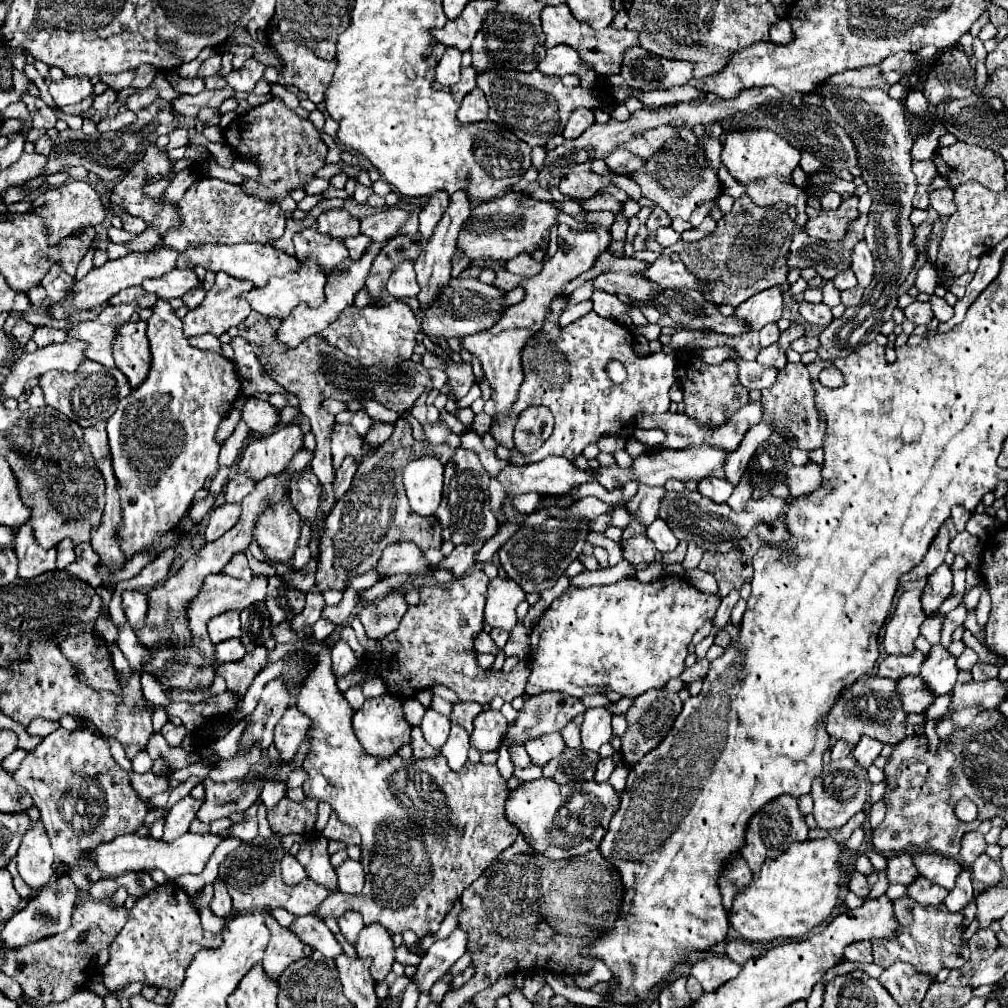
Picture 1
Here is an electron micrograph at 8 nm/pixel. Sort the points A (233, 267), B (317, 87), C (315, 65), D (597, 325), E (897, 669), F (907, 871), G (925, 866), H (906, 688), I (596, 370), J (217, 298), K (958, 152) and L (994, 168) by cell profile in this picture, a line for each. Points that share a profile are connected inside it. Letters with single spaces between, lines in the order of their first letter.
A
B C
D I
E
F
G
H
J
K L

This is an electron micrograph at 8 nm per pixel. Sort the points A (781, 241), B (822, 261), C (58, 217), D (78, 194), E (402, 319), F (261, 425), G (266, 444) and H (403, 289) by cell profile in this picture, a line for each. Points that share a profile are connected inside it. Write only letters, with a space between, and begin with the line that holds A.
A
B
C D
E
F
G
H

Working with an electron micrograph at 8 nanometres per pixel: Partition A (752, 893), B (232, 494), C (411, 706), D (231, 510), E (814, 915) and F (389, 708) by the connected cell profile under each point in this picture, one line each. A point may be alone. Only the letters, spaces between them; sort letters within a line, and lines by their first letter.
A E
B
C
D
F

